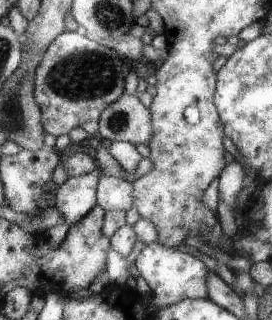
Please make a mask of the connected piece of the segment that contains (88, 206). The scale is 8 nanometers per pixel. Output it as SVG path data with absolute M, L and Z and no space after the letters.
M103 170L70 178L57 193L56 207L70 228L78 226L99 205L99 186Z

